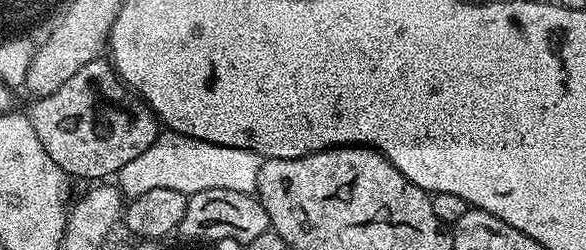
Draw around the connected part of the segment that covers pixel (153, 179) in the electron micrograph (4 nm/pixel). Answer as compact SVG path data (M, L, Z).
M166 131L158 135L156 142L147 146L139 158L127 162L115 177L116 187L126 197L147 194L147 190L179 190L192 194L199 190L239 190L256 193L262 156L251 150L219 146L211 142L180 136L178 132Z

